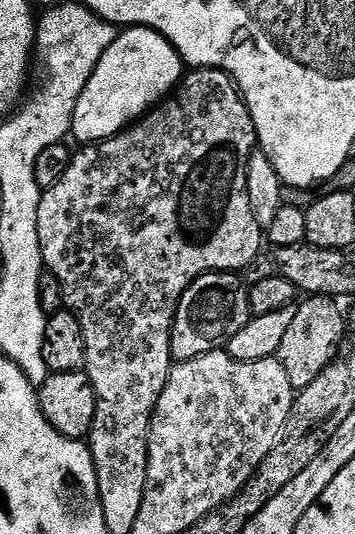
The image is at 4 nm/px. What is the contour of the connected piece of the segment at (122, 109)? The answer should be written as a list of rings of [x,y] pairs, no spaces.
[[[132,25],[121,30],[114,45],[110,45],[110,49],[102,53],[102,61],[98,61],[90,81],[86,81],[86,89],[82,89],[82,97],[78,97],[78,105],[72,118],[71,138],[76,138],[77,144],[91,145],[119,135],[125,127],[135,123],[140,116],[148,114],[161,102],[181,82],[185,71],[186,64],[180,58],[180,54],[172,48],[172,42],[157,31],[153,31],[151,27]]]

